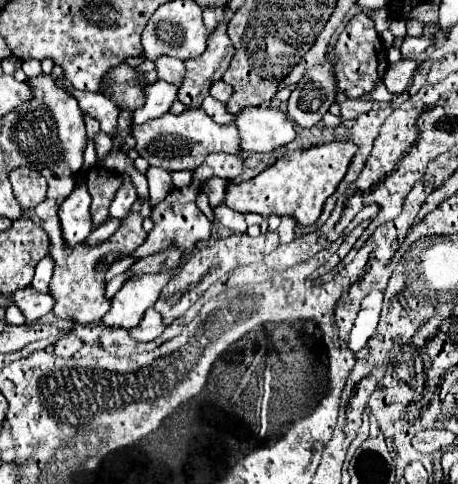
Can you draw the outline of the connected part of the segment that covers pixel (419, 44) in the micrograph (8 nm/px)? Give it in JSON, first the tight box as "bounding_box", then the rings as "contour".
{"bounding_box":[401,25,437,59],"contour":[[[427,25],[423,37],[405,37],[405,41],[403,41],[403,45],[401,45],[401,55],[403,55],[403,59],[417,59],[417,57],[433,43],[435,33],[437,33],[437,31]]]}

